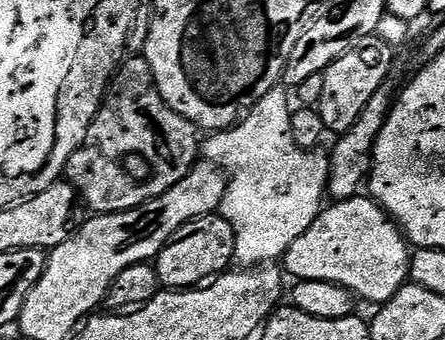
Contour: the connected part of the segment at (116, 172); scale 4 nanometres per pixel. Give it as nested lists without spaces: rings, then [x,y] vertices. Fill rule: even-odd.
[[[127,57],[120,63],[118,71],[111,76],[107,85],[107,93],[99,106],[99,112],[95,114],[95,120],[88,125],[82,139],[83,144],[71,151],[65,179],[75,188],[76,196],[82,202],[84,199],[92,207],[92,212],[101,215],[128,211],[164,195],[170,187],[177,185],[177,181],[187,176],[201,155],[200,128],[181,117],[181,113],[177,113],[163,100],[155,87],[155,78],[151,75],[147,60],[142,57]]]

